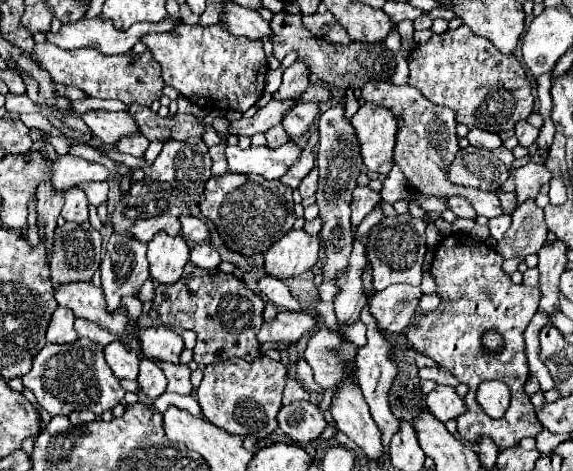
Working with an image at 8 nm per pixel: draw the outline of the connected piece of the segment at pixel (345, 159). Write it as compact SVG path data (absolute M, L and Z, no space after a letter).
M340 103L332 105L326 109L320 119L318 119L318 133L320 133L320 143L318 143L318 191L316 191L316 203L320 207L320 217L324 221L324 227L320 231L322 235L322 245L326 251L326 263L324 263L324 283L320 285L320 299L322 301L332 301L334 291L338 291L332 283L334 271L340 271L346 267L346 259L350 255L350 243L354 241L352 229L350 229L350 199L352 191L356 187L356 177L360 175L362 169L362 153L360 153L360 141L356 137L356 129L346 119L344 107Z

